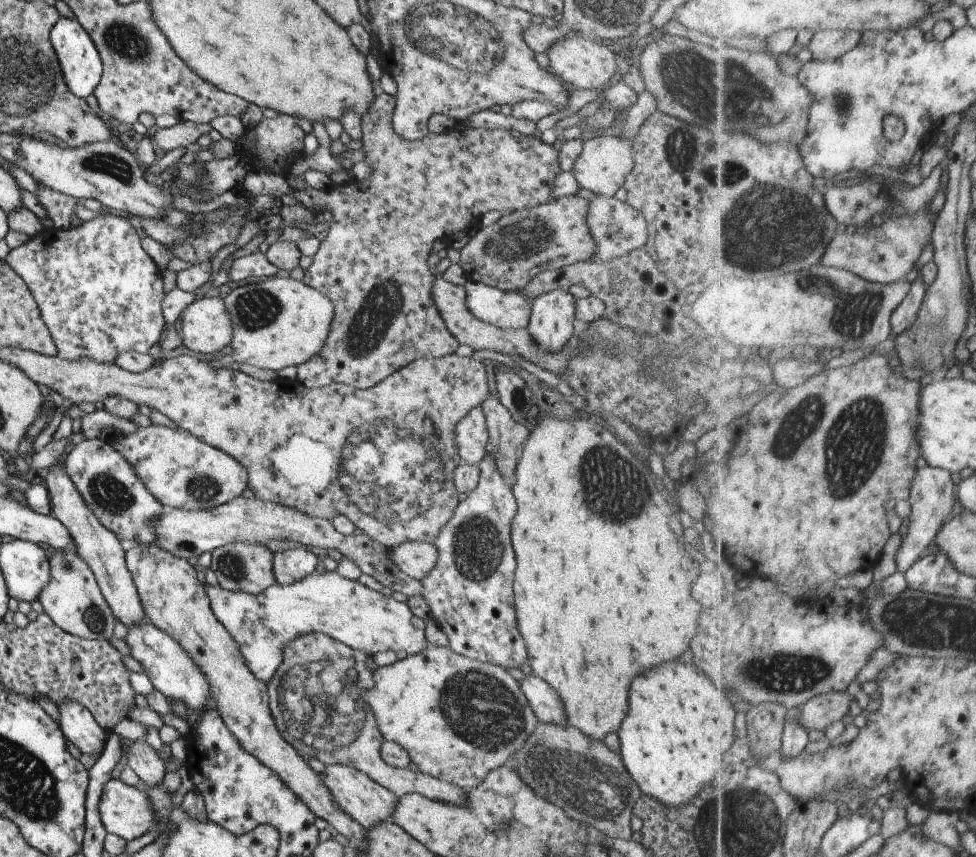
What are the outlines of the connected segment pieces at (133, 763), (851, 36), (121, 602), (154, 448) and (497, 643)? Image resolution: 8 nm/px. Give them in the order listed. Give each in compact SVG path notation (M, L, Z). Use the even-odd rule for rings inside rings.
M143 740L126 747L123 752L123 763L132 768L145 787L152 789L161 783L169 765L159 759L156 752Z
M827 29L814 33L807 47L817 61L832 61L845 56L858 46L862 33L852 30Z
M59 461L49 468L49 473L44 478L44 486L50 499L49 513L67 529L75 553L91 569L104 602L107 603L114 618L117 618L126 629L143 623L146 616L131 573L127 570L124 561L125 546L121 545L118 538L93 516L64 470L56 467L58 463Z
M152 424L146 428L136 426L135 432L132 433L117 432L111 446L135 469L135 474L143 482L144 487L147 487L148 491L167 509L184 511L212 509L239 497L248 487L248 472L242 464L182 428L173 430Z
M486 452L477 466L480 473L475 488L460 497L453 516L431 542L438 552L438 557L428 575L419 581L422 584L421 596L429 606L433 620L446 634L448 647L453 652L504 669L517 668L521 664L527 664L528 654L523 637L516 627L512 591L515 560L509 542L509 522L515 514L516 504L513 502L512 492L509 492L510 487L503 483L491 455Z

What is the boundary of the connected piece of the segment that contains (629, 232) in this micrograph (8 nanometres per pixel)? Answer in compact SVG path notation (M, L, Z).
M597 195L588 200L586 223L596 246L591 261L613 260L615 256L641 248L647 240L646 220L642 213L614 197Z

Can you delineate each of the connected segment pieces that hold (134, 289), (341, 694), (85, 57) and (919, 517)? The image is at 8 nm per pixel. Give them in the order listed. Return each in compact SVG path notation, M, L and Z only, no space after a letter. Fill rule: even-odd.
M101 213L77 227L41 229L21 246L9 249L4 261L27 285L38 306L61 360L89 359L98 363L114 362L119 353L151 353L165 329L161 303L164 297L158 266L141 248L135 228L116 213Z
M310 632L295 637L283 645L282 659L265 683L268 696L268 709L274 720L277 732L290 744L304 760L315 758L324 765L343 765L353 767L362 772L377 784L390 790L396 797L406 794L419 793L426 799L441 801L456 805L466 799L466 794L458 786L440 781L421 771L412 772L409 769L396 769L385 764L380 757L380 746L384 741L379 732L376 720L371 710L360 698L359 690L372 686L372 670L365 666L367 654L359 649L352 649L346 644L324 635L322 632Z
M59 17L51 27L48 37L69 92L82 99L92 94L102 75L102 64L90 36L75 19Z
M926 464L918 469L914 478L913 489L908 500L911 504L911 522L908 526L907 536L902 538L902 544L896 556L897 570L906 573L921 558L926 557L933 546L936 546L936 536L947 520L959 511L959 485L960 481L955 476L941 467L932 467Z

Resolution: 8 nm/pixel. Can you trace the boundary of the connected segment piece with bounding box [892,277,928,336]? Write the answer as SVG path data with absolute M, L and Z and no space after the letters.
M914 277L910 294L899 305L899 308L895 309L892 315L892 331L894 336L905 333L918 319L919 311L928 291L925 285L925 281L921 277Z

